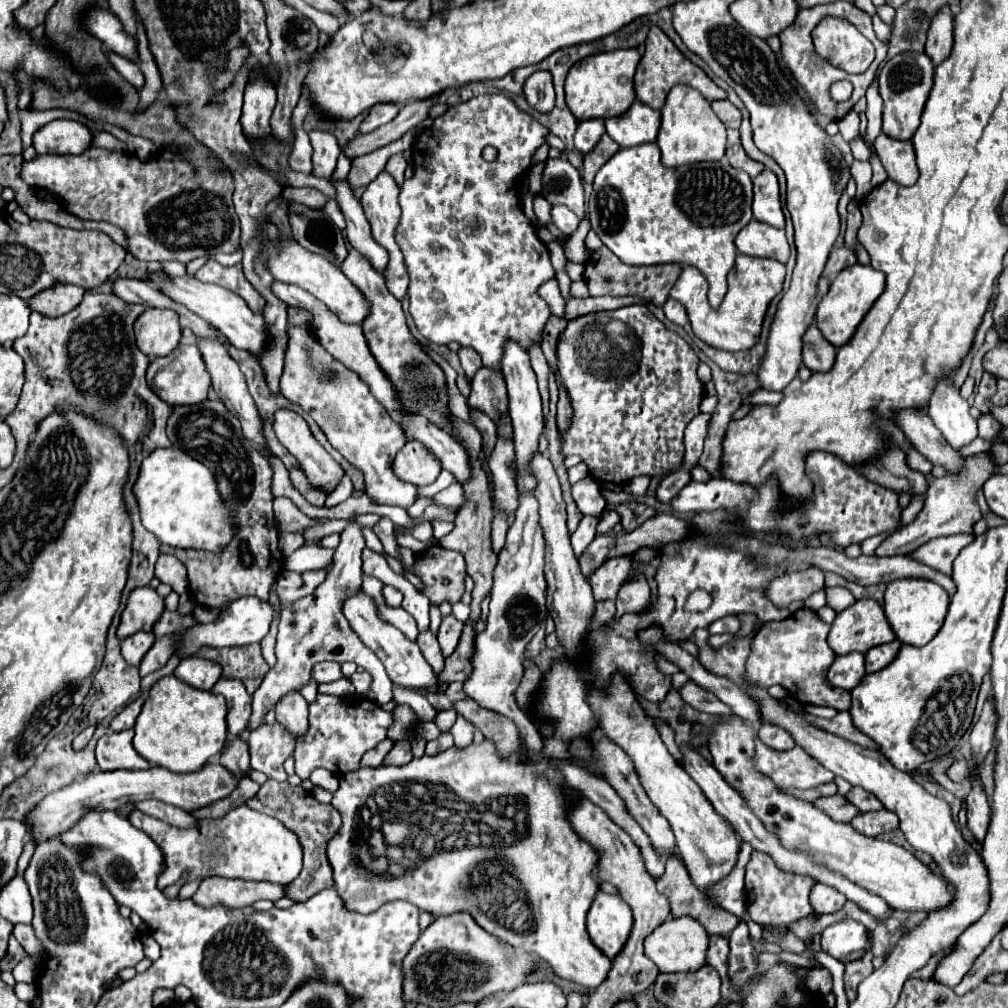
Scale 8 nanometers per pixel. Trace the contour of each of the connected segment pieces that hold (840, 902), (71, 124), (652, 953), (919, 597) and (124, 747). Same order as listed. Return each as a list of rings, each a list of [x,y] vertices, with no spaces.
[[[814,884],[812,892],[810,892],[810,906],[814,908],[814,912],[818,914],[830,914],[830,912],[838,912],[846,902],[846,896],[842,896],[836,888],[830,888],[826,884]]]
[[[54,120],[34,134],[38,154],[80,154],[90,148],[92,132],[74,120]]]
[[[678,916],[672,920],[666,920],[666,924],[658,926],[644,942],[646,956],[658,964],[660,972],[696,972],[698,968],[706,966],[706,950],[708,950],[710,934],[706,928],[690,918],[690,916]]]
[[[918,578],[894,580],[888,584],[884,594],[884,612],[892,630],[896,632],[896,638],[902,644],[924,646],[942,628],[944,616],[948,612],[948,594],[944,588],[940,588],[930,580],[918,580]]]
[[[122,730],[122,732],[106,732],[96,746],[96,760],[102,770],[146,770],[150,768],[150,762],[138,756],[138,752],[132,746],[134,730]]]

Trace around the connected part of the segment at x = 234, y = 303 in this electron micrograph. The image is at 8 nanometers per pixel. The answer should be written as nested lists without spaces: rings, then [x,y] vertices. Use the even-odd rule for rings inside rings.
[[[152,274],[148,278],[162,294],[166,294],[168,298],[172,298],[174,302],[186,306],[190,312],[198,314],[200,318],[204,318],[206,322],[210,322],[214,328],[218,328],[232,346],[236,348],[242,348],[242,350],[248,350],[252,354],[260,354],[262,350],[262,344],[266,342],[266,324],[264,324],[264,318],[258,316],[258,314],[252,314],[252,310],[248,308],[248,304],[234,292],[222,288],[222,286],[216,286],[216,284],[206,284],[206,282],[200,282],[196,280],[194,276],[180,276],[180,278],[172,278],[168,274],[164,276],[158,276],[158,274]]]

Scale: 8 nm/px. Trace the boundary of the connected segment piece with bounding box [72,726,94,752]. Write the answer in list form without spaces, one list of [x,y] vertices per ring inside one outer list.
[[[94,726],[92,728],[86,728],[84,732],[80,732],[76,738],[74,738],[74,742],[72,742],[72,748],[78,752],[78,750],[82,750],[82,748],[86,748],[86,744],[90,742],[90,738],[92,738],[92,734],[94,734]]]

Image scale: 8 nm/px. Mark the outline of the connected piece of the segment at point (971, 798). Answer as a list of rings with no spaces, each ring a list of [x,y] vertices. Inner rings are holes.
[[[976,776],[972,778],[972,792],[966,796],[966,806],[968,806],[966,826],[972,832],[974,840],[982,844],[990,824],[990,802],[982,790],[982,784],[976,780]]]

